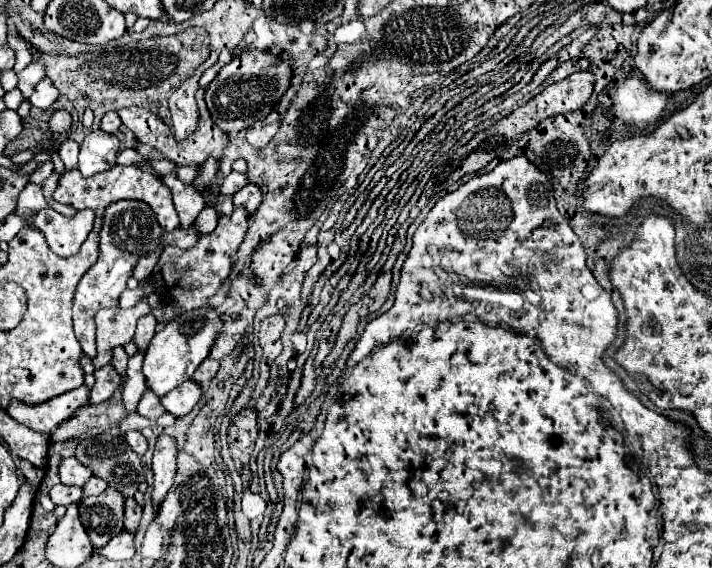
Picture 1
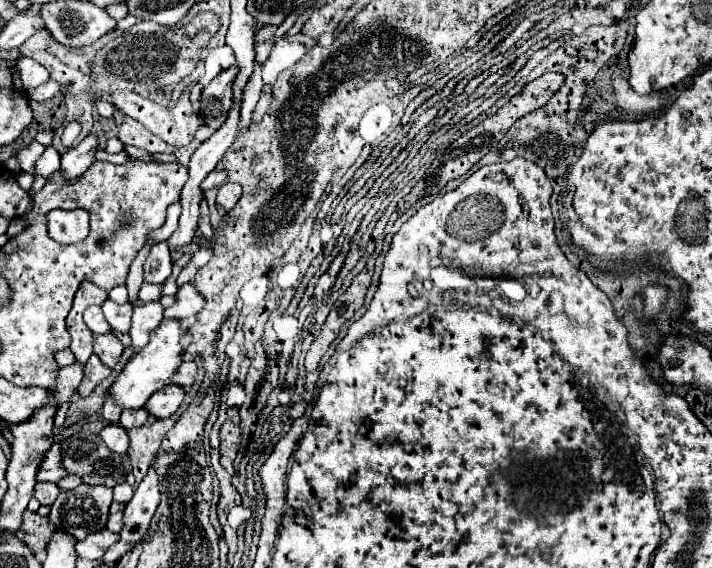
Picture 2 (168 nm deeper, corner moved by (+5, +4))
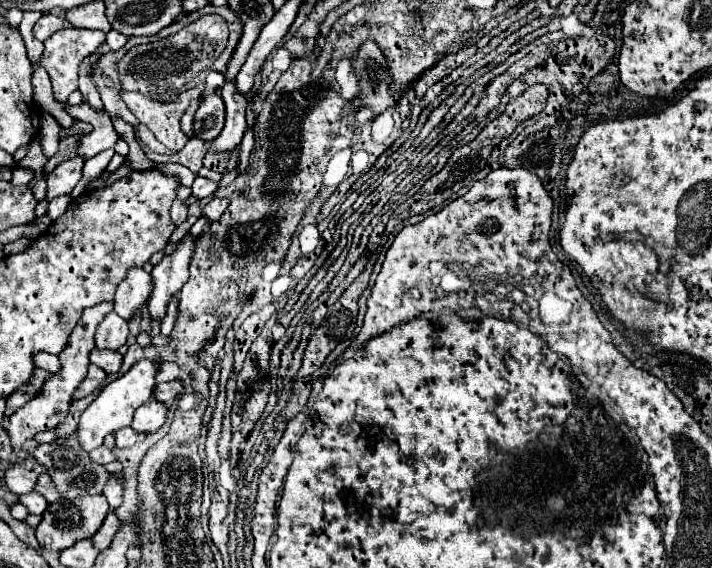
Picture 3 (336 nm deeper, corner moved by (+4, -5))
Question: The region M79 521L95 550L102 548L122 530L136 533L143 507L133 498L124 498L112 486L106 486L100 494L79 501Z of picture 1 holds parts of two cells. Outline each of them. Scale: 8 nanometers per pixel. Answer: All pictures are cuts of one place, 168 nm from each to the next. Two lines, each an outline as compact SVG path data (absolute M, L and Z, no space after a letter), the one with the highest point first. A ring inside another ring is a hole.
M106 486L100 494L79 501L79 521L95 550L122 532L124 507L124 496L112 486Z
M125 498L123 513L123 530L129 533L136 533L140 519L142 518L143 507L138 505L133 498Z

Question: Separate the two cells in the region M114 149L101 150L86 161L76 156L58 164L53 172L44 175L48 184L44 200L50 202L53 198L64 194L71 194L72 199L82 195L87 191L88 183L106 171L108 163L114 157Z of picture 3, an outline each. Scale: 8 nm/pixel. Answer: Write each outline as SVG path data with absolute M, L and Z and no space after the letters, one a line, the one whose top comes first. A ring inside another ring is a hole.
M108 148L107 150L101 150L98 154L92 156L89 160L84 161L82 168L82 177L78 184L72 189L71 197L76 198L87 191L88 183L92 182L96 177L100 177L106 171L108 163L114 157L115 148Z
M76 156L58 164L53 172L44 175L46 184L48 184L44 200L50 202L57 196L70 195L74 186L80 181L80 177L82 177L84 161L83 158Z

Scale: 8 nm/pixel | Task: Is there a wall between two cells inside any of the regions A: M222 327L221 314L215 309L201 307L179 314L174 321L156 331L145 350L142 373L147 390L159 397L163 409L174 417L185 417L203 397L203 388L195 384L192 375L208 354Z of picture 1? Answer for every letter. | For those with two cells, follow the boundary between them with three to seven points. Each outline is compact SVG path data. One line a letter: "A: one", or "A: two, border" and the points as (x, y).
A: two, border (191, 380), (184, 380), (176, 388), (172, 388), (159, 397)

